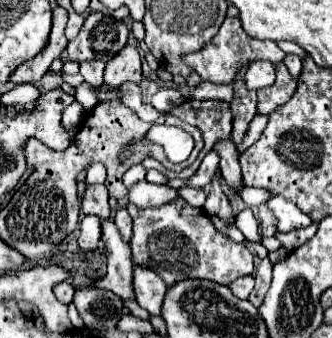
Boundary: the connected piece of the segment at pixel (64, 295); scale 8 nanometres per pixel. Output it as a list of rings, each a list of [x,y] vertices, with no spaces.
[[[69,280],[59,282],[59,284],[55,286],[55,298],[57,298],[59,302],[63,302],[63,304],[71,304],[73,294],[75,294],[75,290],[73,290],[73,286],[69,284]]]

